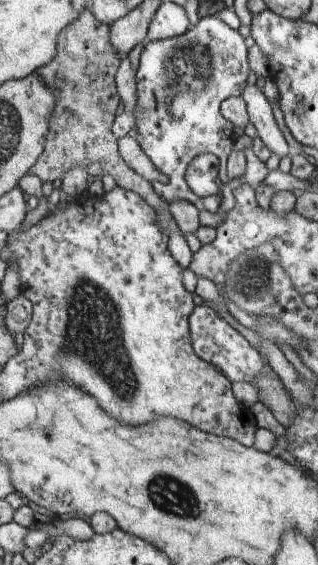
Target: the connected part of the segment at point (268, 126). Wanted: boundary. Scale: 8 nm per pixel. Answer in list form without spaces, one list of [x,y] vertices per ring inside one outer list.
[[[249,84],[241,96],[245,101],[249,120],[257,129],[259,138],[263,139],[265,146],[280,159],[287,156],[289,145],[277,126],[271,104],[263,91],[259,90],[256,84]]]

